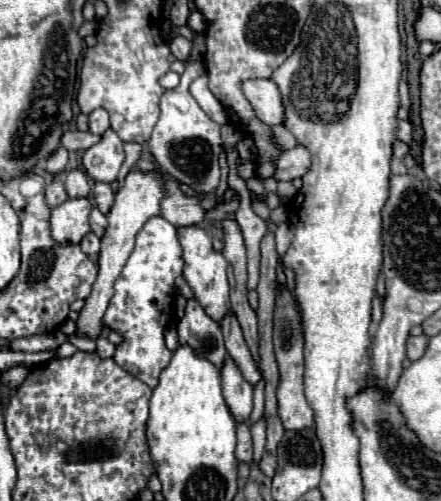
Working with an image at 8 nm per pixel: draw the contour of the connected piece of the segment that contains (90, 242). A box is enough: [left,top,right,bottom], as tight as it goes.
[81,232,99,254]

